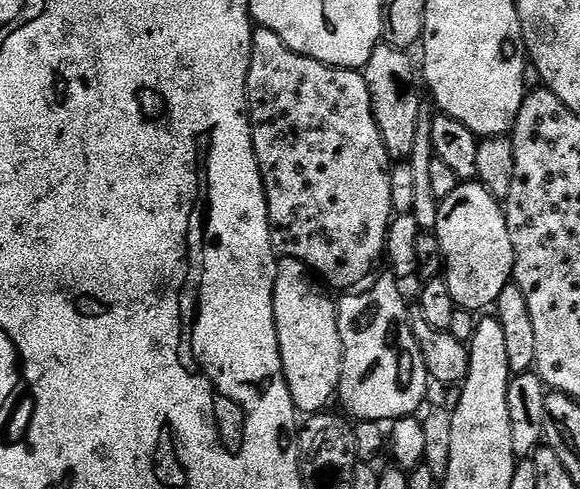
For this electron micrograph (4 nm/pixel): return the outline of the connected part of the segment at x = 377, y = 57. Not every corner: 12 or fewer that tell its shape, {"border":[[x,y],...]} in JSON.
{"border":[[380,44],[361,73],[392,160],[417,141],[417,66]]}

